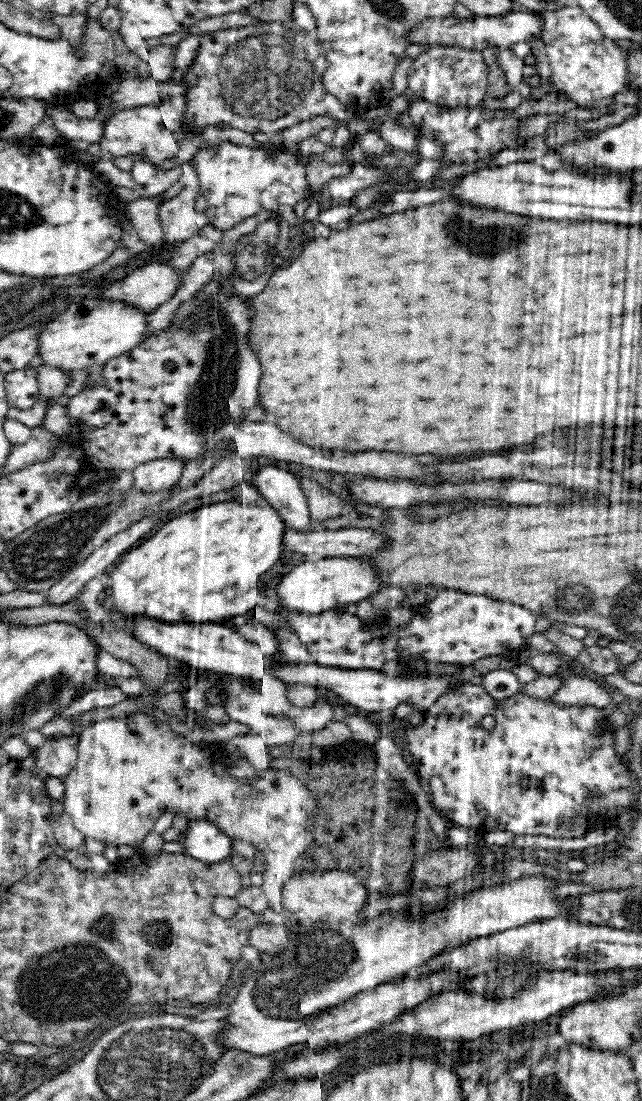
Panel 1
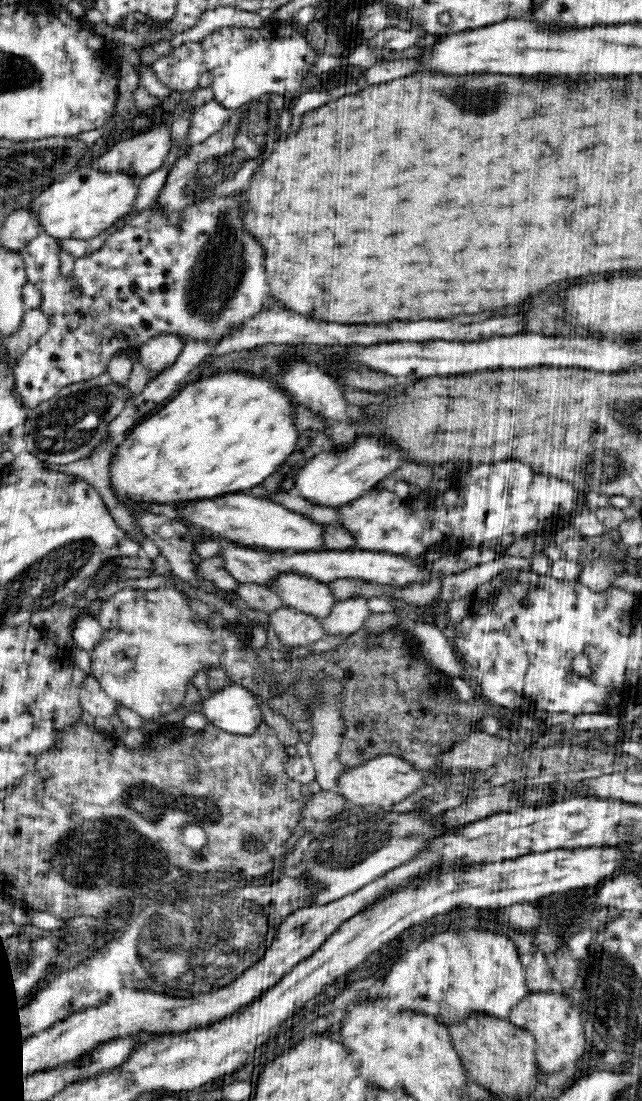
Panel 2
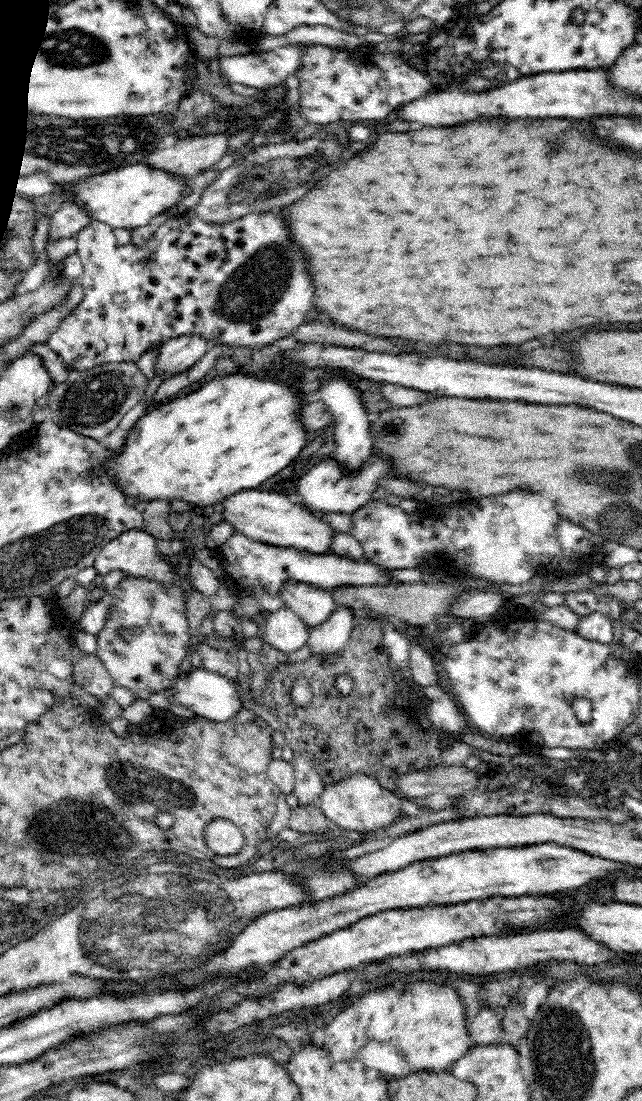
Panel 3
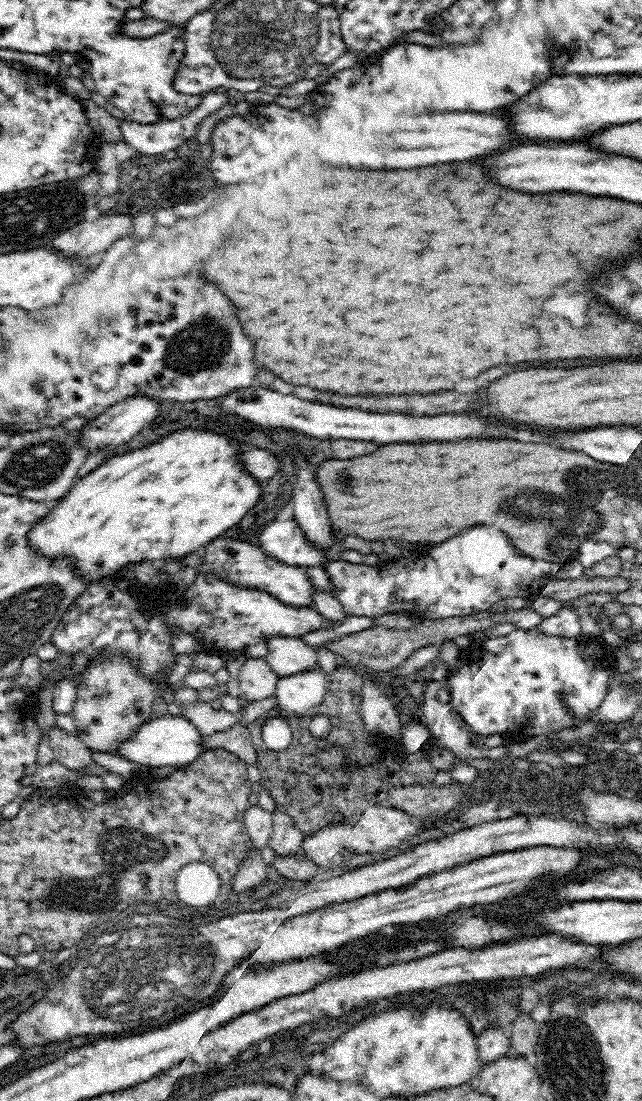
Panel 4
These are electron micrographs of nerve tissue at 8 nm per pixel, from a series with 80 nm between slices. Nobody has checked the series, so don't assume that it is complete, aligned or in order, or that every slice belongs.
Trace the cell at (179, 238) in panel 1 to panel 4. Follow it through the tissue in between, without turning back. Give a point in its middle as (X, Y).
(155, 139)

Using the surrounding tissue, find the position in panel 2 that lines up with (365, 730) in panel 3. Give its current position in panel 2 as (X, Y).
(387, 716)

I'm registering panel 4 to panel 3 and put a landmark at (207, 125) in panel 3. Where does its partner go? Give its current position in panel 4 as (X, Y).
(120, 199)

